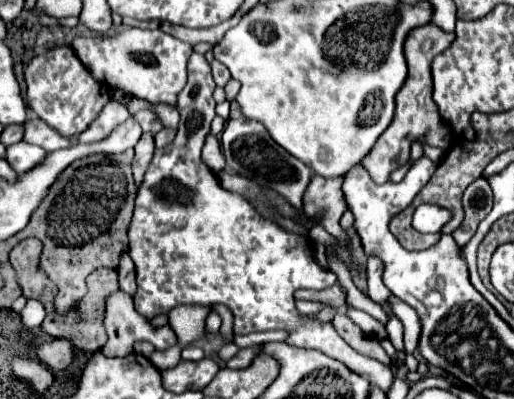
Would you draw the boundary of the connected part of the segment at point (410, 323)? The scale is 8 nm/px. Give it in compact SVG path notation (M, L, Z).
M391 295L391 307L393 307L393 313L401 319L401 323L405 327L405 351L413 353L417 349L417 341L419 341L419 333L421 333L419 317L407 303L403 303L401 299L397 299L393 295Z

